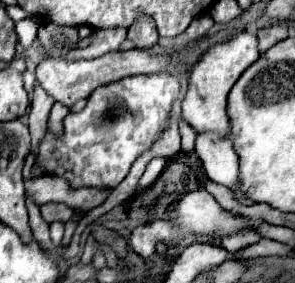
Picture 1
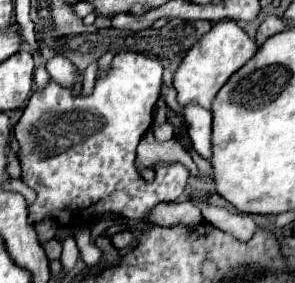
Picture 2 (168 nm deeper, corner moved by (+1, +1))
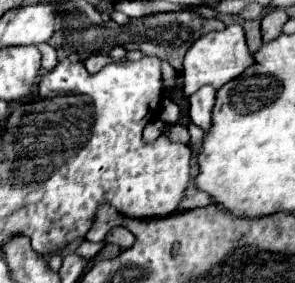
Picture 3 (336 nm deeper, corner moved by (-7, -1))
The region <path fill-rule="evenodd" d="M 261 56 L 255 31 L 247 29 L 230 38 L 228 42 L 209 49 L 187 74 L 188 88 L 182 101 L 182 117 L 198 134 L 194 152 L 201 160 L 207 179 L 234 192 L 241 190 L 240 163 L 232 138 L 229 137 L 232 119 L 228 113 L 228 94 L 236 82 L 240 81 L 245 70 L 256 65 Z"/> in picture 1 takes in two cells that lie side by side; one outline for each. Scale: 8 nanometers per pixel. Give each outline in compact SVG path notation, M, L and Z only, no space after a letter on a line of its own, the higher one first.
M247 29L230 38L228 42L213 46L200 58L200 62L193 66L187 74L188 88L182 101L182 117L198 135L216 136L219 140L230 135L232 119L228 113L228 94L236 82L240 81L245 70L256 65L261 56L255 31Z
M197 135L195 153L200 158L209 181L232 191L241 190L239 156L229 136L219 140L216 136Z

